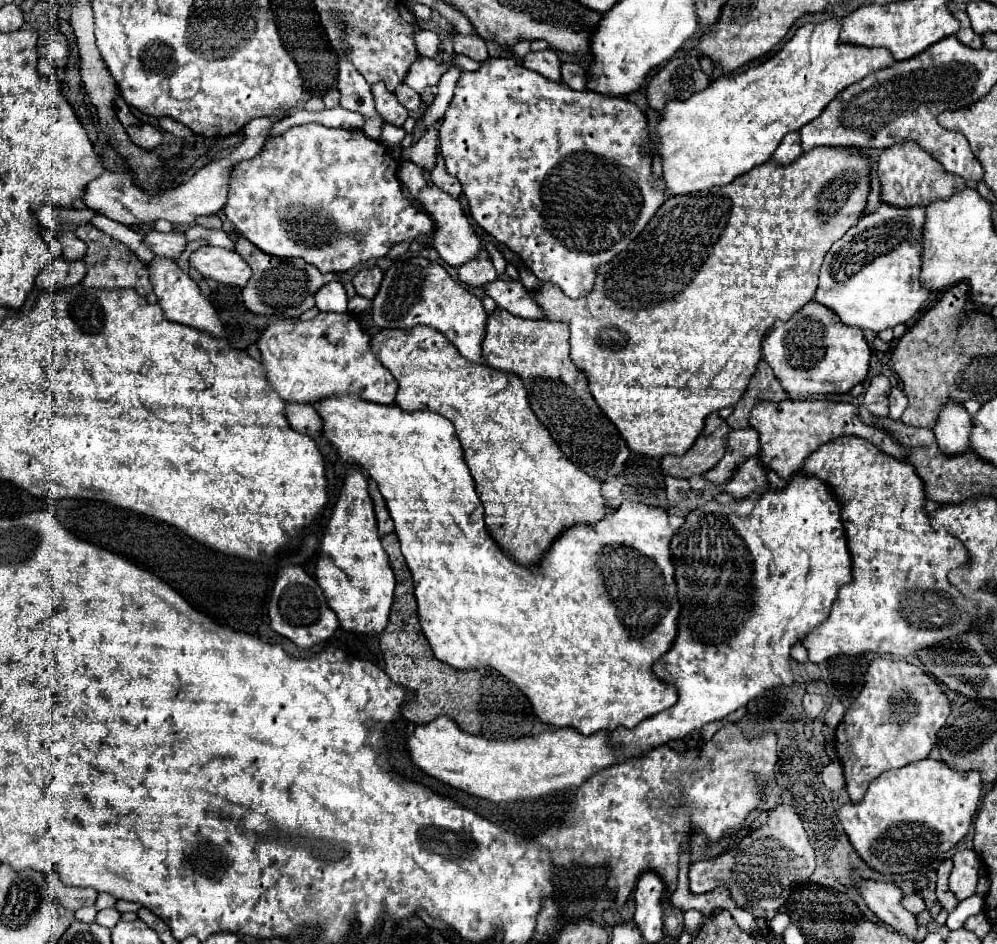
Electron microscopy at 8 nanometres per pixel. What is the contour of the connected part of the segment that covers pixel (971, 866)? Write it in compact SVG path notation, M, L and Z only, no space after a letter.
M961 850L953 856L953 870L949 876L949 890L959 898L965 900L975 894L975 886L979 880L981 860L975 850Z

